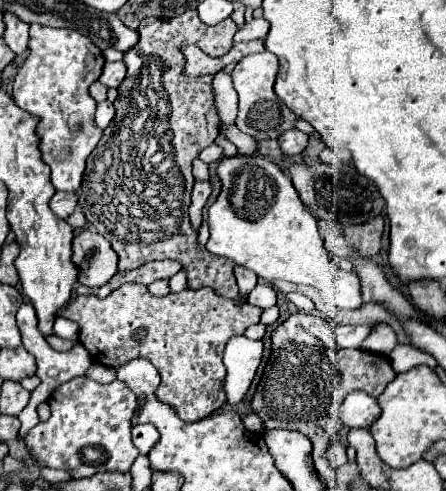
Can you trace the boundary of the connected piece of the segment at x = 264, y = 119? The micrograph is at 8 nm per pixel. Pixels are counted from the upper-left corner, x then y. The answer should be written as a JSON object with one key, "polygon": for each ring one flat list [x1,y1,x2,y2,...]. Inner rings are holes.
{"polygon":[[264,50,260,54,250,54,250,56,244,56,236,66,234,70,230,72,232,76,232,84,234,84,234,90,240,98,240,106,238,106,238,116,236,116,236,126,246,132,248,136,252,136,256,140,256,144,260,140,268,140,268,138,278,138,282,136,286,130,294,128,296,124,296,116,290,112,290,108,280,102,280,98,274,94,274,78,276,78,276,72,278,72,278,58]]}

